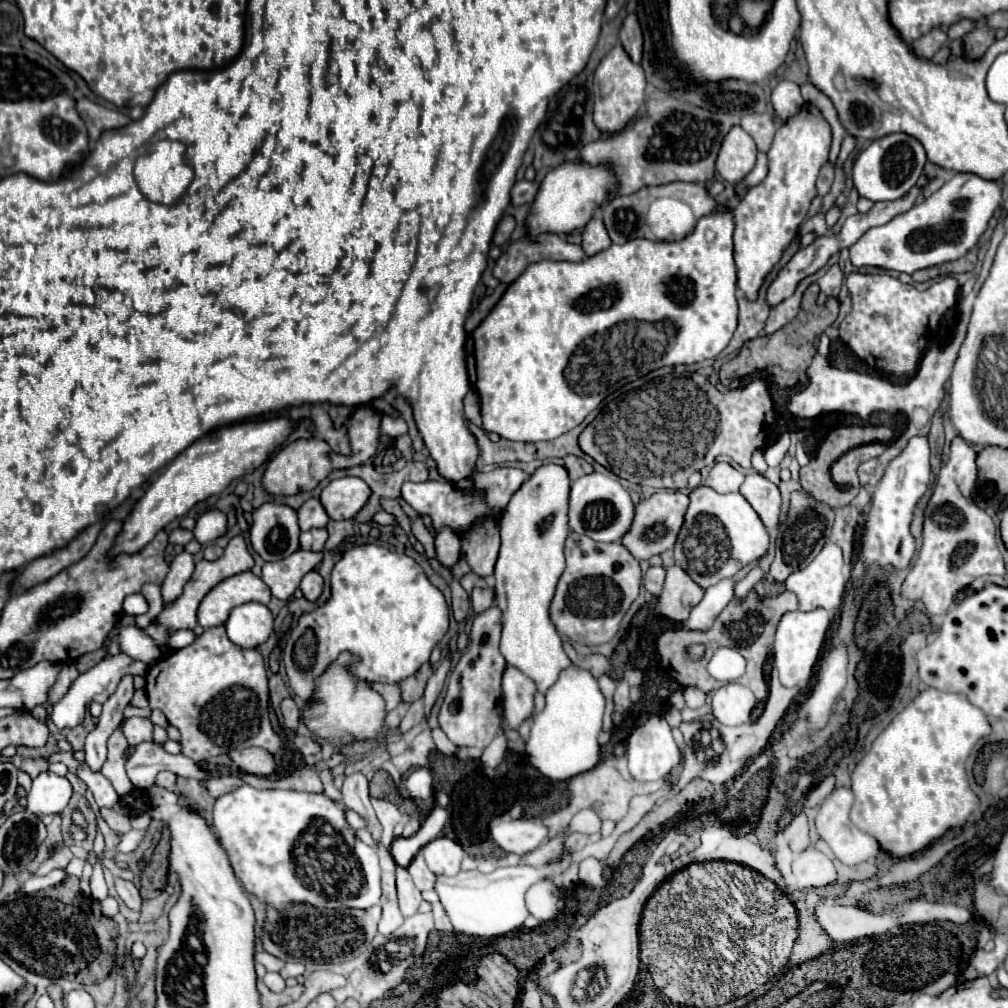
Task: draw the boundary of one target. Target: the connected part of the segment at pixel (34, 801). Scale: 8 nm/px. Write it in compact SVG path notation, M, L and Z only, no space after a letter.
M43 771L33 779L31 791L27 793L27 809L35 815L55 815L55 813L61 813L67 807L71 795L73 795L73 787L71 787L67 777L59 777L51 771Z

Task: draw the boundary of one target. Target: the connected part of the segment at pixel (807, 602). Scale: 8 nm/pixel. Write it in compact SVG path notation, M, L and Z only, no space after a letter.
M827 543L821 549L821 553L805 569L795 571L793 575L789 575L785 585L787 585L789 591L793 591L797 595L801 611L813 611L817 607L823 607L827 611L839 609L839 605L843 601L845 585L847 585L847 579L843 575L843 555L841 555L841 549L835 543Z

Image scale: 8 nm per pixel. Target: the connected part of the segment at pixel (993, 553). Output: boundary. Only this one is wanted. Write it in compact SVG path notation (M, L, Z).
M961 437L953 439L949 461L941 467L937 485L925 509L923 545L901 585L901 597L921 601L931 615L945 613L955 595L969 587L977 577L1005 575L1003 557L995 543L995 525L991 517L971 499L977 479L975 457L977 453L973 445Z

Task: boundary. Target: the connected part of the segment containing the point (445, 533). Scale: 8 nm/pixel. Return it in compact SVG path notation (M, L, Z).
M441 527L441 531L435 533L435 549L439 563L443 567L451 567L461 555L461 539L455 531L449 531L449 527Z

